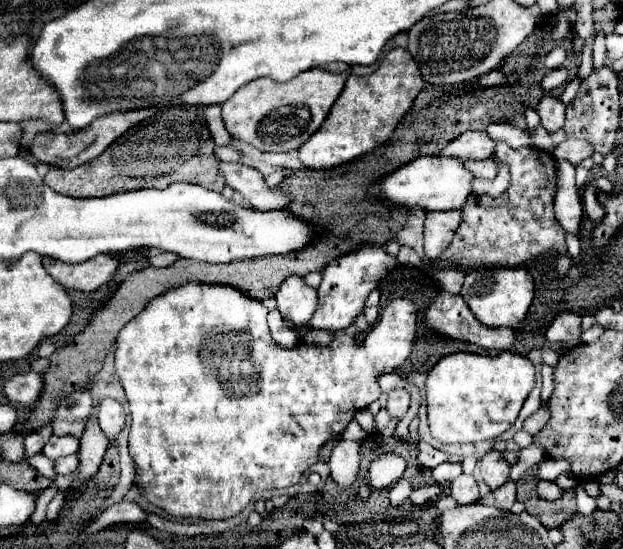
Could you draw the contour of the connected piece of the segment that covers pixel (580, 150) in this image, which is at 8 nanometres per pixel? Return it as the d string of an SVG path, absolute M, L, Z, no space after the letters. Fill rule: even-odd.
M569 140L569 142L563 142L561 146L557 146L557 150L555 150L553 156L559 158L559 160L569 160L571 164L577 166L581 160L591 158L593 152L595 150L585 140Z

